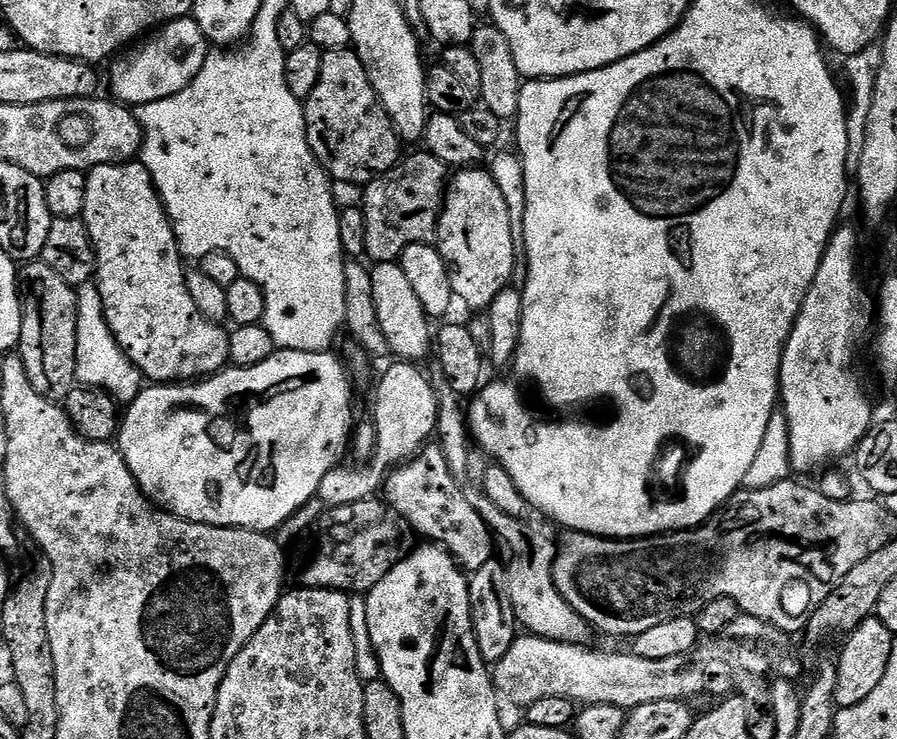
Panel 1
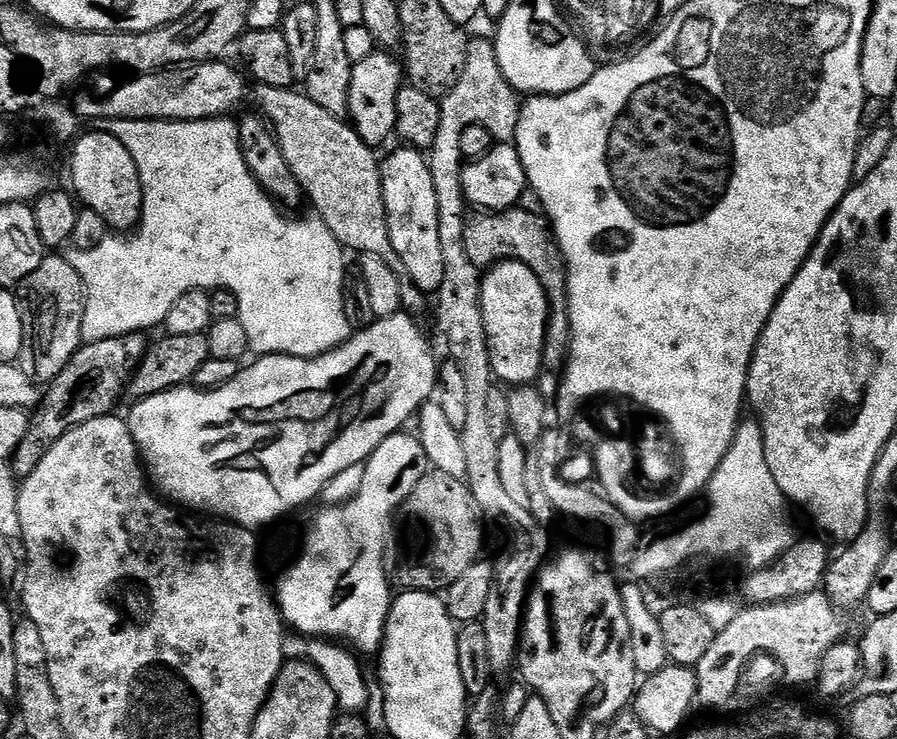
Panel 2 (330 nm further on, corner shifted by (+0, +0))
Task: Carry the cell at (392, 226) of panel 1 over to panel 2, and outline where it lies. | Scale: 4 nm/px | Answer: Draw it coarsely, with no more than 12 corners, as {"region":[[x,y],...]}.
{"region":[[524,206],[464,221],[466,258],[517,260],[548,299],[543,369],[572,346],[568,269],[551,223]]}

